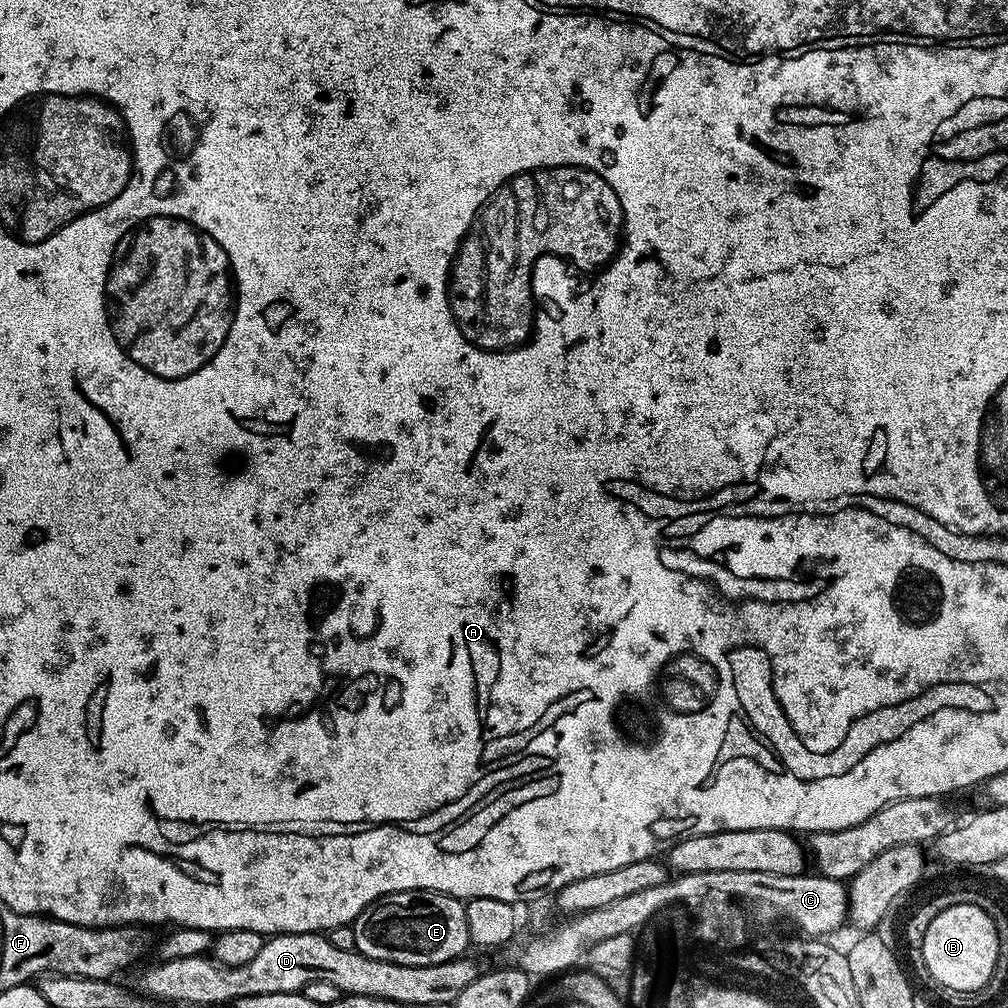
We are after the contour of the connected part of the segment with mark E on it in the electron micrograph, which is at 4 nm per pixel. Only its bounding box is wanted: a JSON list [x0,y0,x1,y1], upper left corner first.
[350,892,470,966]

